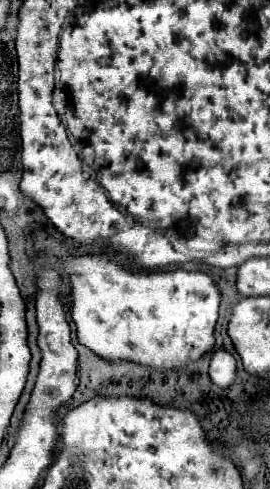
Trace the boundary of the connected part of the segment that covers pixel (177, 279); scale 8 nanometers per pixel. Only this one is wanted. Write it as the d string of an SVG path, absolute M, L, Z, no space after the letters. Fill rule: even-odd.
M79 256L65 260L71 276L73 322L77 324L79 342L105 360L131 360L157 370L181 368L199 360L215 344L213 332L219 316L221 294L213 280L203 272L131 272L107 256Z

